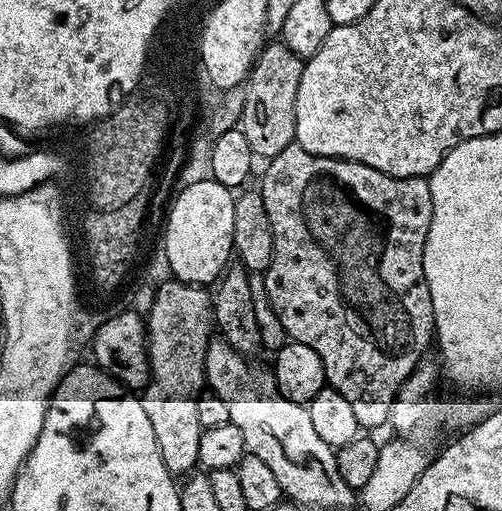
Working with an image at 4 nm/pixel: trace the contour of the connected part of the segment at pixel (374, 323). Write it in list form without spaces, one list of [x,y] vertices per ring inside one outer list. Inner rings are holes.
[[[295,142],[286,146],[286,150],[271,157],[267,164],[268,169],[258,184],[258,191],[262,194],[262,202],[266,202],[266,218],[270,218],[270,230],[274,238],[272,261],[268,269],[262,273],[270,306],[274,314],[278,314],[278,322],[282,322],[285,337],[302,346],[310,346],[310,350],[314,350],[314,354],[322,358],[322,370],[327,387],[338,390],[338,394],[342,394],[342,398],[350,402],[361,429],[372,430],[368,428],[380,428],[383,424],[385,427],[391,421],[392,403],[400,393],[400,388],[410,378],[415,368],[420,367],[425,359],[424,351],[434,344],[436,319],[424,269],[424,247],[432,221],[432,195],[428,180],[422,176],[398,178],[382,174],[382,170],[374,170],[359,160],[340,160],[337,156],[315,156],[302,150],[302,146]]]

